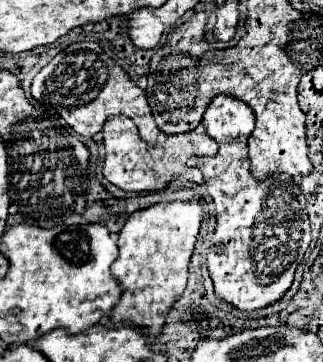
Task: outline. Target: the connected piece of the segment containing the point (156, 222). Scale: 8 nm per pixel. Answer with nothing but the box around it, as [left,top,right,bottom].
[111,200,203,330]

